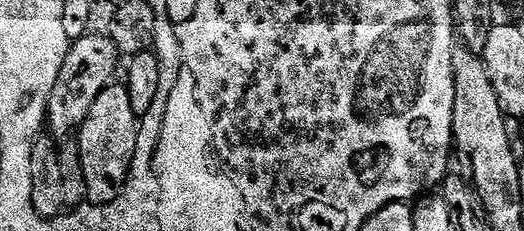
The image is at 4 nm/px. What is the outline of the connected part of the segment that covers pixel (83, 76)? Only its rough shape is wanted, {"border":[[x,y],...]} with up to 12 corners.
{"border":[[109,35],[73,41],[52,86],[51,137],[89,121],[120,61]]}

